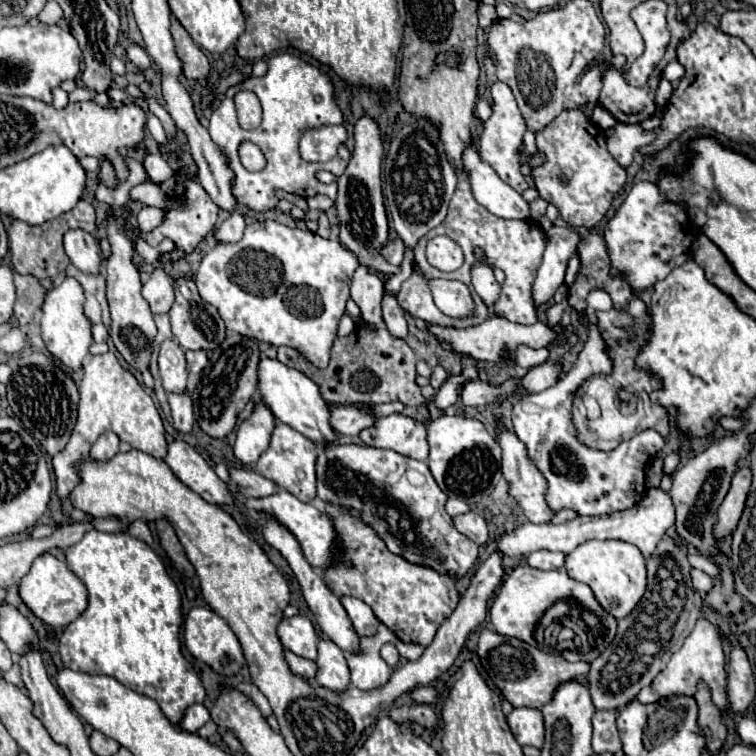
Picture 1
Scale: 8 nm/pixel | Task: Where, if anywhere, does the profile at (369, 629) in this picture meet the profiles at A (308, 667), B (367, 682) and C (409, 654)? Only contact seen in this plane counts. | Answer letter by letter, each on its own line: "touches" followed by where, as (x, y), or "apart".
A: apart
B: touches (373, 635)
C: apart

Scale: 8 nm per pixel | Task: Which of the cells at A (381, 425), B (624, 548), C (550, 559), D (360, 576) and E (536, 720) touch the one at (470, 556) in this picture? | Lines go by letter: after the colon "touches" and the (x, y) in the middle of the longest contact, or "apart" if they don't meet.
A: touches (396, 453)
B: apart
C: apart
D: touches (403, 555)
E: apart

